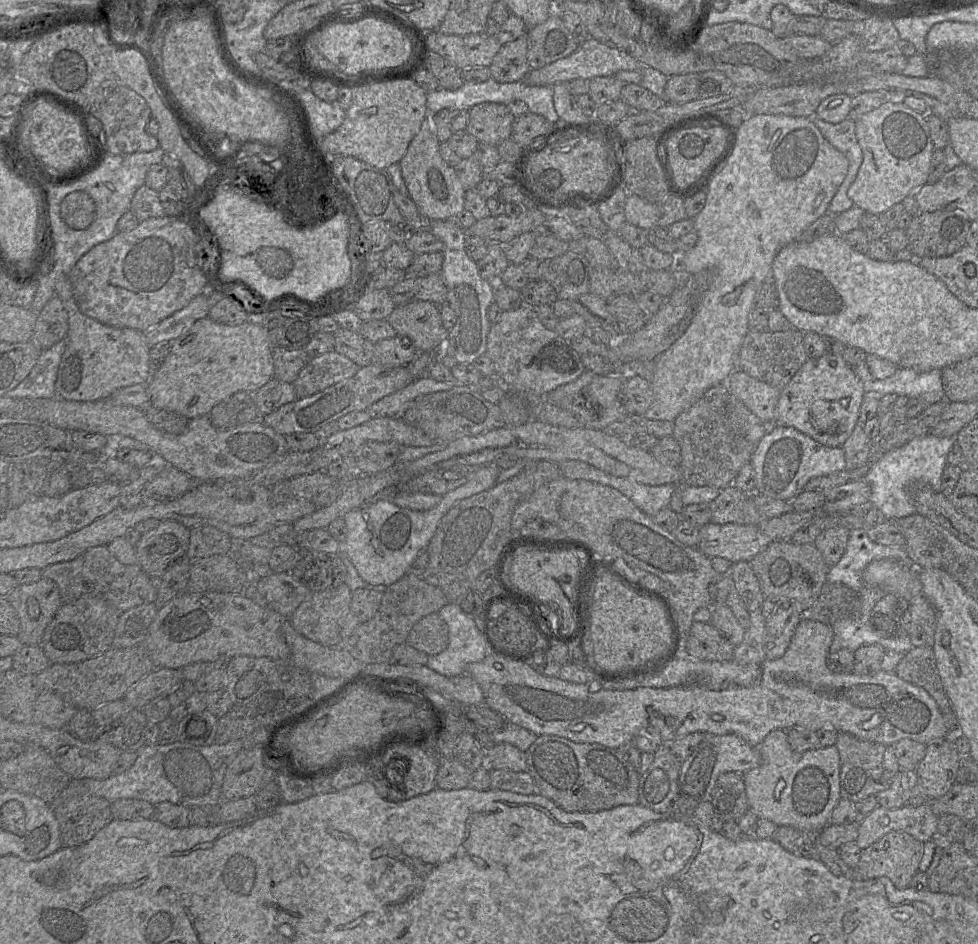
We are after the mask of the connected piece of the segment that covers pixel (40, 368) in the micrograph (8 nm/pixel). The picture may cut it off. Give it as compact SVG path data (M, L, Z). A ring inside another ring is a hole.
M66 337L43 350L27 377L4 396L16 400L54 398L56 396L55 381L65 348Z

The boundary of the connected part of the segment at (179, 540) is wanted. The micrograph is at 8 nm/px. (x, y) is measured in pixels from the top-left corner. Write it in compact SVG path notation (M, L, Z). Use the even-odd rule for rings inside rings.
M164 520L143 533L135 546L137 564L152 578L160 578L175 562L184 558L189 546L189 528L175 520Z

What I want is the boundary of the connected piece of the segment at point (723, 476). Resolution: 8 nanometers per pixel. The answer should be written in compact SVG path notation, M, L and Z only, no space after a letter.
M726 384L709 388L693 405L674 420L673 436L681 448L680 481L675 484L669 507L681 514L684 506L682 493L687 487L713 487L724 489L733 484L741 468L750 463L756 444L735 433L727 418L730 391Z

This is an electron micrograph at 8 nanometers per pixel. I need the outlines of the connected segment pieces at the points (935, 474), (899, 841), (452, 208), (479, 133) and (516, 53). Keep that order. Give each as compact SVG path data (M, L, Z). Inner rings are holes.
M925 434L880 457L863 477L871 487L869 501L883 513L886 520L898 520L916 514L913 488L928 485L934 491L941 491L941 477L947 465L947 456L955 443L955 437Z
M891 831L865 849L862 849L858 873L863 879L887 877L899 889L910 887L914 875L919 871L924 843L904 831Z
M427 108L420 130L410 142L399 165L409 197L418 207L422 218L425 220L455 220L455 217L464 209L466 190L454 167L447 164L440 156L440 142L435 136L432 114Z
M483 102L469 109L465 130L479 143L497 146L511 138L514 120L515 116L507 105Z
M527 33L502 45L489 66L491 78L504 83L523 80L530 71L527 49Z

